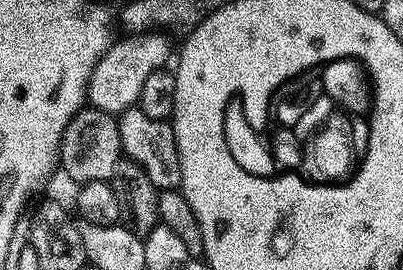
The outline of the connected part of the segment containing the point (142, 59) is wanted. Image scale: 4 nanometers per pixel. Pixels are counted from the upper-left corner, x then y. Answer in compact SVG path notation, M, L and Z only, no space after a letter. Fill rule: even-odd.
M140 34L135 38L122 38L119 42L111 43L106 53L96 62L86 85L85 95L88 97L89 107L98 108L102 112L121 114L128 108L135 107L140 98L140 89L144 82L156 70L166 68L166 59L170 56L169 44L158 34Z

